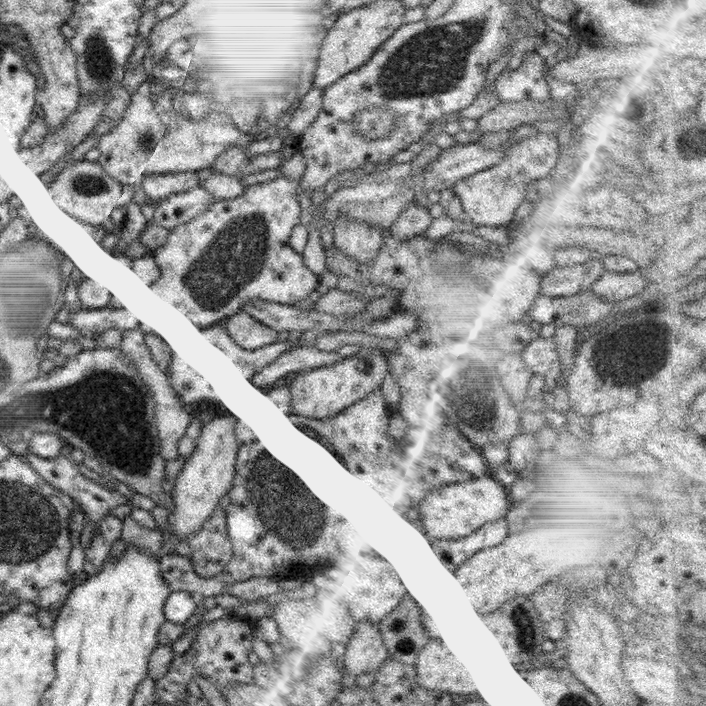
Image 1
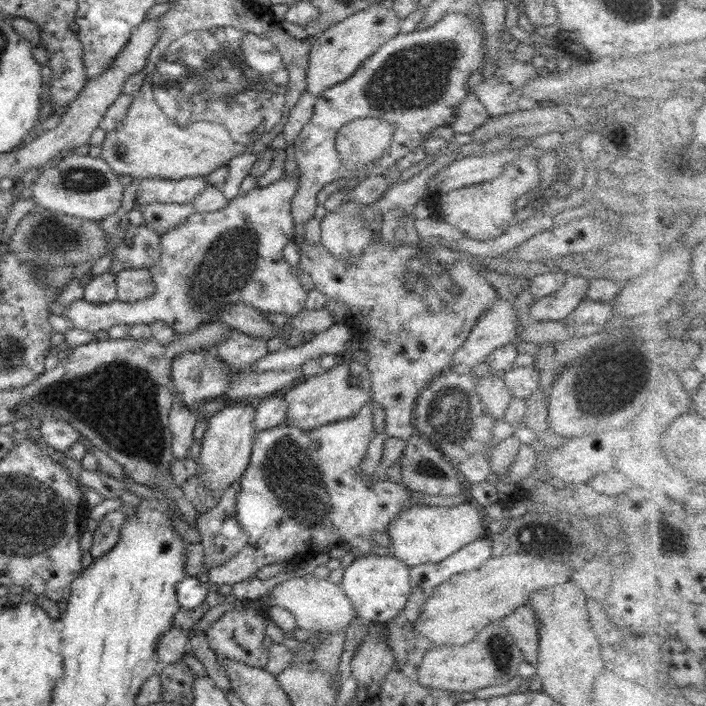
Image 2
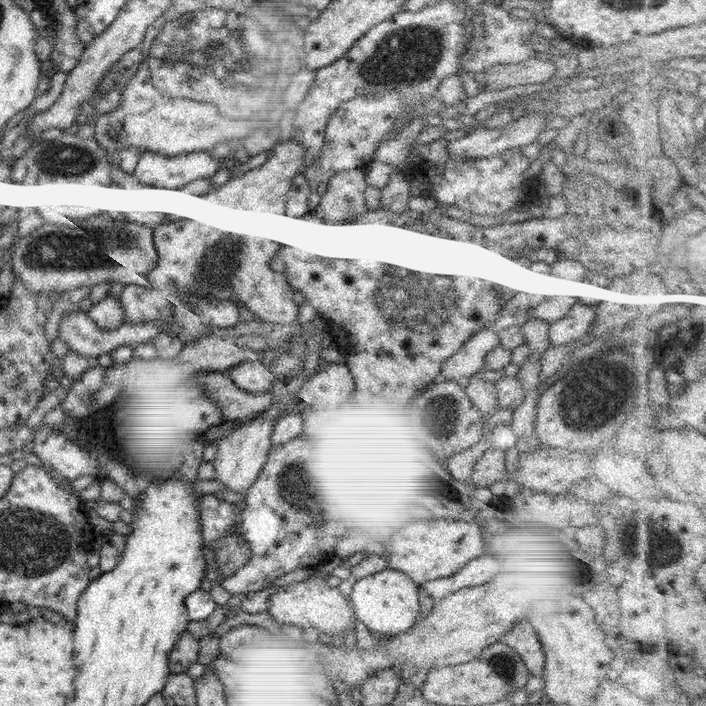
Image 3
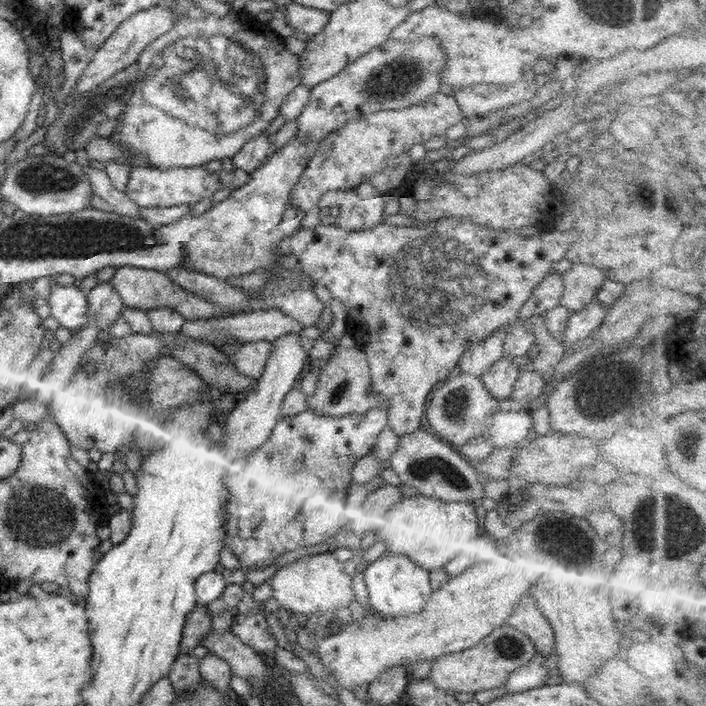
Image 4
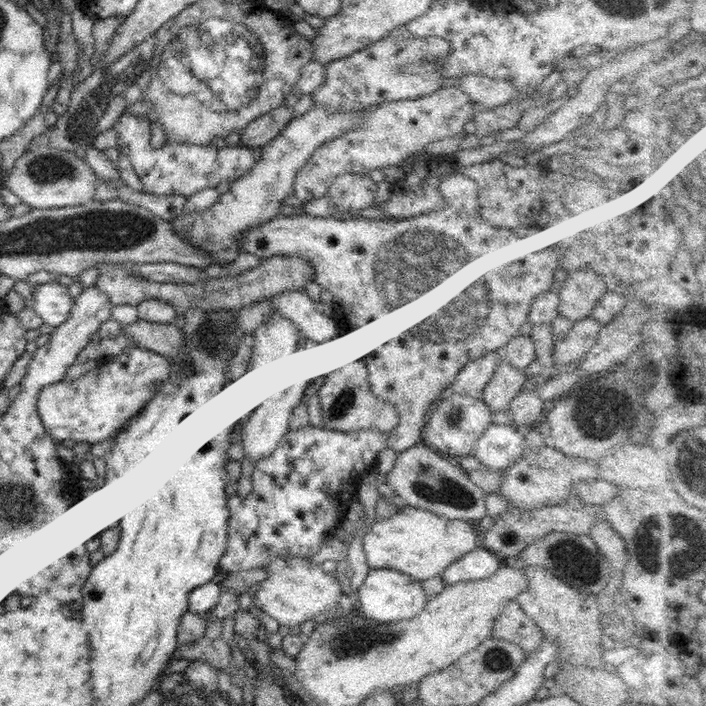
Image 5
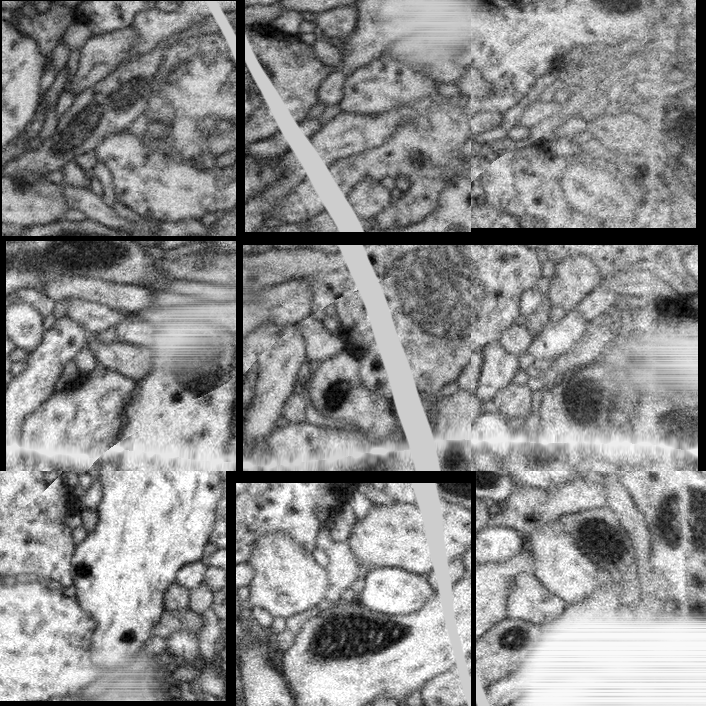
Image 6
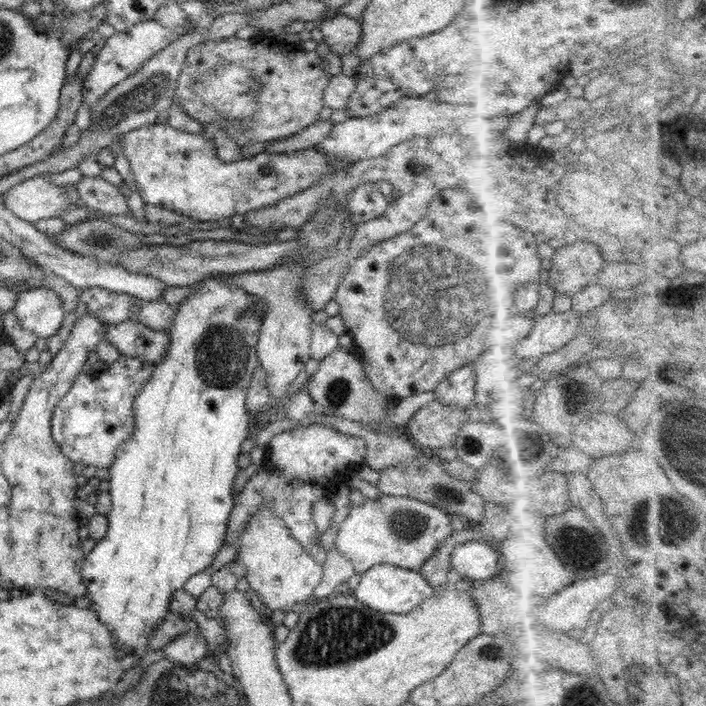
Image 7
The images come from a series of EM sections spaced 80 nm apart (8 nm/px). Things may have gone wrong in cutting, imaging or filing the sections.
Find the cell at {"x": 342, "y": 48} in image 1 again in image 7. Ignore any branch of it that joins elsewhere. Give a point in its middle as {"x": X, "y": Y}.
{"x": 397, "y": 14}

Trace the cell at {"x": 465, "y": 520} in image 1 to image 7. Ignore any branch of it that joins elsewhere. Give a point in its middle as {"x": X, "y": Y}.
{"x": 397, "y": 531}

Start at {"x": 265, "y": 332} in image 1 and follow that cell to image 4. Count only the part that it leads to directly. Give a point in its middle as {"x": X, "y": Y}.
{"x": 250, "y": 359}

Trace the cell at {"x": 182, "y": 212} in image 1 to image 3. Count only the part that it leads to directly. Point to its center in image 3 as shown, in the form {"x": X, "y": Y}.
{"x": 145, "y": 216}

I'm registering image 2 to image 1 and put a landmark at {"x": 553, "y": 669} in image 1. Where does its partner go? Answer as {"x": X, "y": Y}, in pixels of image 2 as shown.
{"x": 531, "y": 695}

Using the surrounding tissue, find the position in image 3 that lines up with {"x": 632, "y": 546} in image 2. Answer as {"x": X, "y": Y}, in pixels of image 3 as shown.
{"x": 620, "y": 555}

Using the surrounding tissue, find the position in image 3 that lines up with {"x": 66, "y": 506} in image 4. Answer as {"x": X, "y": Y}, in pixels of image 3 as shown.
{"x": 54, "y": 533}

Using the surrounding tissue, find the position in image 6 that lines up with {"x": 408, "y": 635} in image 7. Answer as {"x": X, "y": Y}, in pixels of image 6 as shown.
{"x": 419, "y": 636}

